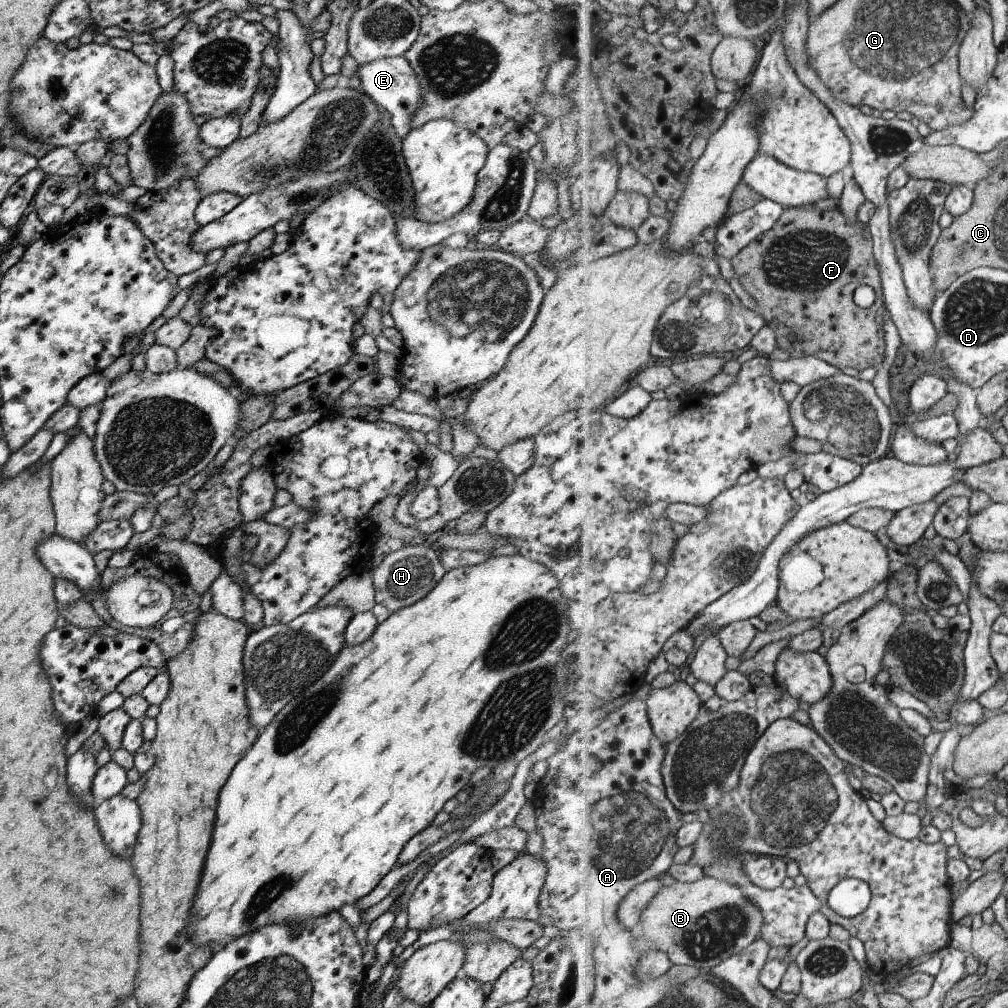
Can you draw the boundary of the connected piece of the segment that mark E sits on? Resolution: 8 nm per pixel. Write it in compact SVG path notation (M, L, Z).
M402 56L395 58L381 58L371 60L367 64L361 64L355 70L355 75L361 83L362 93L369 96L378 108L383 108L389 116L389 124L395 128L395 134L401 140L409 129L409 120L415 112L415 108L421 104L421 88L417 84L415 72Z

